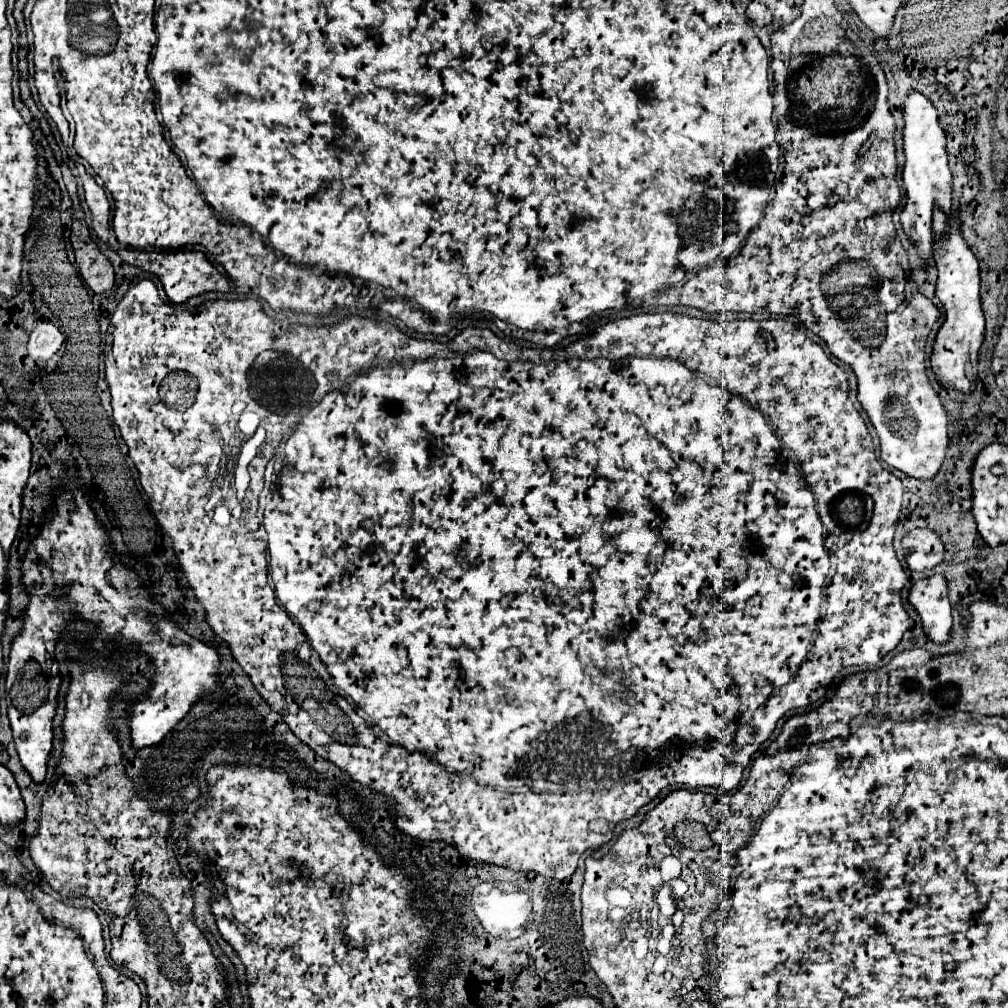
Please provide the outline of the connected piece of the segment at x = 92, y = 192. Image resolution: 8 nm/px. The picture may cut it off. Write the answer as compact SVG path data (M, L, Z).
M92 175L82 176L85 202L91 213L93 213L93 229L97 233L97 237L107 243L107 215L111 213L111 207L108 203L103 187L99 186Z

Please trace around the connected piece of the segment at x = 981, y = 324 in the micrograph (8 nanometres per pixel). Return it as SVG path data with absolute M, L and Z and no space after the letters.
M951 209L951 215L935 211L933 227L935 227L933 259L939 269L937 299L945 309L945 323L937 335L931 367L943 385L955 387L959 391L971 391L977 383L977 355L985 331L985 319L979 303L979 263L961 235L961 219L957 209Z

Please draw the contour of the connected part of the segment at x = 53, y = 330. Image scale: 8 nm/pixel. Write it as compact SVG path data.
M39 323L29 335L27 351L35 361L49 361L63 345L63 333L51 323Z

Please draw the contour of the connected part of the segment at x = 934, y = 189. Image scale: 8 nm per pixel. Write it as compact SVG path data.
M911 91L903 105L903 153L905 153L905 165L903 165L903 185L907 191L907 205L901 213L901 223L907 233L907 237L917 245L923 259L929 259L933 255L933 233L931 233L931 215L933 205L939 205L945 213L951 209L951 171L947 165L947 153L945 153L945 131L939 125L937 109L933 103L919 91Z

